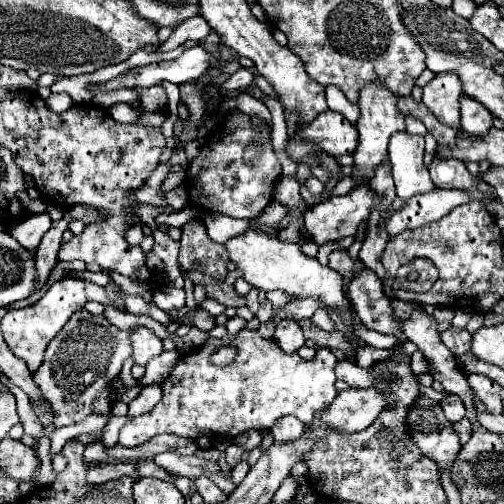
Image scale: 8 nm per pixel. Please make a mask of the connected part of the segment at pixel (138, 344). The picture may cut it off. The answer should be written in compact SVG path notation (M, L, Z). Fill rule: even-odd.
M134 327L132 329L132 357L138 365L146 365L150 359L162 355L164 347L162 341L148 329L148 327Z

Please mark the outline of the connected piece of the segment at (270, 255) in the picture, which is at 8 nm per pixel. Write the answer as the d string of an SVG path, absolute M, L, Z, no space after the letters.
M248 229L246 233L238 237L230 237L226 243L228 257L236 265L236 269L242 271L242 277L264 291L272 289L282 289L294 295L294 299L304 299L318 295L326 307L336 307L338 311L348 309L348 301L342 289L342 277L318 263L318 259L310 259L300 251L300 245L282 241L278 235L270 235L258 229Z

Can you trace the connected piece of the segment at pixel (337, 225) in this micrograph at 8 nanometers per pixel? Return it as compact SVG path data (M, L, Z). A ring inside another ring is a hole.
M356 185L350 193L346 193L342 197L330 197L330 201L310 207L304 215L306 229L312 235L314 243L318 243L318 245L340 239L340 237L354 237L358 233L360 223L368 221L372 205L374 205L374 191L368 185Z

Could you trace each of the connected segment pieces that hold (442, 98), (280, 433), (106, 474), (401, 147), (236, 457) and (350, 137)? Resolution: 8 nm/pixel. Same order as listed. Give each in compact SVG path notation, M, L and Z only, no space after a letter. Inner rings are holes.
M440 73L424 87L424 105L438 117L440 123L460 129L460 99L462 83L456 73Z
M282 417L274 423L274 427L270 429L270 433L274 435L274 441L298 441L298 437L302 437L302 429L304 423L300 423L296 417Z
M104 463L104 465L90 465L86 479L90 483L108 483L114 479L122 479L122 477L130 477L134 481L142 479L138 473L136 463Z
M406 131L394 133L388 145L388 157L392 163L392 175L396 183L396 195L410 199L418 193L428 193L434 189L428 169L422 163L424 157L424 137L410 135Z
M230 443L228 449L226 449L226 463L228 463L230 467L234 467L236 463L242 461L243 455L244 451L242 451L242 447L238 447L236 443Z
M326 111L320 113L312 123L304 125L292 141L286 145L288 155L298 161L300 157L312 153L312 149L322 149L334 157L352 155L358 147L358 129L356 125L346 123L340 113Z

